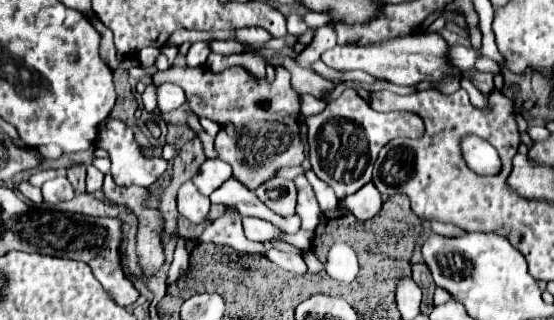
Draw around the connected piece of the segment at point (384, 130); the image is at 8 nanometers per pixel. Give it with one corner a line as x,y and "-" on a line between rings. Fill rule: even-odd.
345,89
341,97
329,103
321,115
307,117
307,127
309,127
307,133
309,159
313,171
321,181
333,187
337,199
345,199
347,195
357,193
363,185
371,181
371,171
377,153
389,139
395,137
417,139
417,135
425,131
417,115
405,111
377,113
353,89

